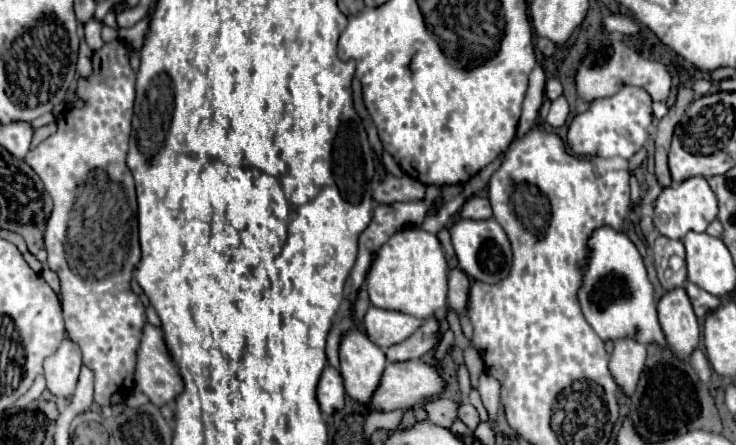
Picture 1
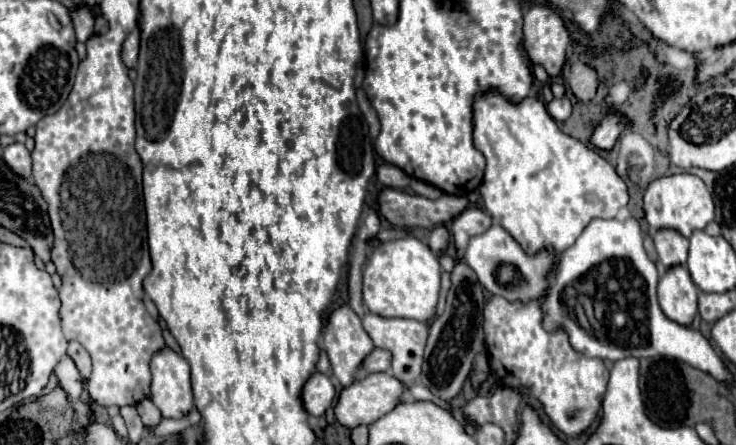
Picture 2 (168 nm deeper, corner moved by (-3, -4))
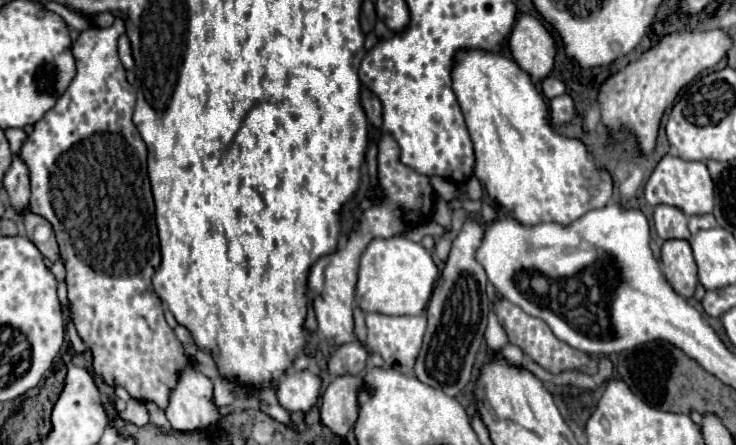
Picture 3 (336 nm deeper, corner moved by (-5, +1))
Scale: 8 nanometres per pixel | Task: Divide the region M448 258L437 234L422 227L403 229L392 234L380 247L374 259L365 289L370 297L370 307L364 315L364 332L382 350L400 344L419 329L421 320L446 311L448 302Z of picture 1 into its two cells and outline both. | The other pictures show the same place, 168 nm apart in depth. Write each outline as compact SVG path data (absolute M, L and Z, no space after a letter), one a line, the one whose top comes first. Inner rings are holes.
M411 227L392 234L378 250L366 276L365 289L369 301L380 309L400 311L421 320L440 315L438 311L442 309L442 313L448 306L450 269L447 260L437 234L428 233L422 227Z
M370 303L364 315L364 332L382 350L400 344L419 329L421 319L400 311L380 309Z

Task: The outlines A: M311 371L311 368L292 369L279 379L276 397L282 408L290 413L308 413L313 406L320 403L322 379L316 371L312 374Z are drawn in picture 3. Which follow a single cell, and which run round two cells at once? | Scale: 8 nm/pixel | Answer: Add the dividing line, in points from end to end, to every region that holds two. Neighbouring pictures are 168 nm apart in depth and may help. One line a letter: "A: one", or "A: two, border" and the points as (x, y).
A: one

